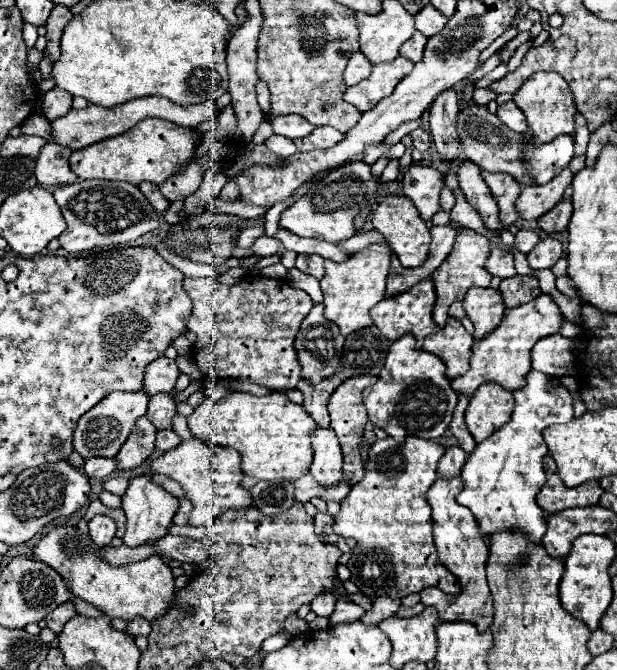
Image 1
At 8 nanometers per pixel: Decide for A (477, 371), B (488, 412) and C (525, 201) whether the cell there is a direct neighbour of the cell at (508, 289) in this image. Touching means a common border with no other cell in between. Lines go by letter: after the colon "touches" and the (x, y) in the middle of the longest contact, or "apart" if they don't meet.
A: touches (525, 303)
B: apart
C: apart

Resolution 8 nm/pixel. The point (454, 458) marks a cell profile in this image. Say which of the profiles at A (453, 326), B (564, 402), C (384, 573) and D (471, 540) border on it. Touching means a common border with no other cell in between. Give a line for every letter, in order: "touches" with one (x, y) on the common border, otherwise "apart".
A: apart
B: touches (464, 465)
C: touches (438, 462)
D: touches (448, 478)

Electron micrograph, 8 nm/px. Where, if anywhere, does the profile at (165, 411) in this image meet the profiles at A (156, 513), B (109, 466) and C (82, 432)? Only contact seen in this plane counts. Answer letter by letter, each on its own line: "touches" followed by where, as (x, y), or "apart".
A: apart
B: apart
C: touches (147, 405)

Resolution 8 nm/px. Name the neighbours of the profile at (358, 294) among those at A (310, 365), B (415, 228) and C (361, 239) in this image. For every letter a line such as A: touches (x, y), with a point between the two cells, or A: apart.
A: touches (331, 321)
B: touches (390, 247)
C: touches (368, 246)

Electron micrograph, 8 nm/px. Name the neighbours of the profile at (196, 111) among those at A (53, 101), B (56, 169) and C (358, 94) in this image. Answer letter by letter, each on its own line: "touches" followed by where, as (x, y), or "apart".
A: touches (61, 115)
B: touches (62, 145)
C: apart

